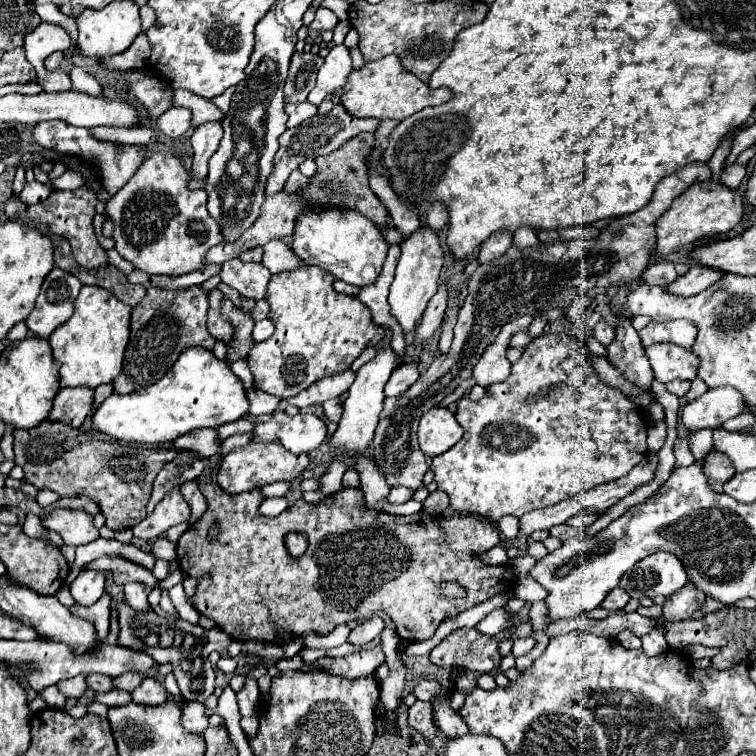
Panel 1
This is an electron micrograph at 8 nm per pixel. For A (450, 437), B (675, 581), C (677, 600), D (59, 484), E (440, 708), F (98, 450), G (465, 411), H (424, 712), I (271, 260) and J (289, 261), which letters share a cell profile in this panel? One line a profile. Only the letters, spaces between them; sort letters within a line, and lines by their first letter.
A
B
C
D F
E
G
H
I J

